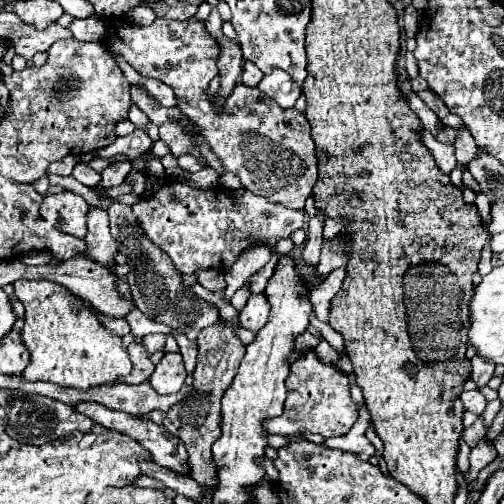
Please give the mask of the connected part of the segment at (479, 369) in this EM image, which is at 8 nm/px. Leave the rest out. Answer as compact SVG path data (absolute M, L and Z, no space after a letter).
M473 358L473 360L471 360L471 364L473 364L471 380L477 384L477 388L483 388L483 386L491 380L495 366L493 366L493 364L489 364L489 362L481 362L479 358Z

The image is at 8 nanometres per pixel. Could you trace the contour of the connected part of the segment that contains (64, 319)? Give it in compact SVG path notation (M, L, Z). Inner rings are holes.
M13 282L15 296L25 306L25 324L21 340L31 354L29 366L23 370L25 380L53 382L59 386L91 388L115 384L121 376L133 370L127 350L121 348L121 338L101 326L95 314L83 306L81 298L73 296L65 286L55 282Z

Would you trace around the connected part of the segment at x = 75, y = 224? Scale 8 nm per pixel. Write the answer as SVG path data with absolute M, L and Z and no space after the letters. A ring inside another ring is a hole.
M61 192L45 196L41 202L41 216L51 222L57 230L83 238L87 234L87 216L89 204L75 192Z

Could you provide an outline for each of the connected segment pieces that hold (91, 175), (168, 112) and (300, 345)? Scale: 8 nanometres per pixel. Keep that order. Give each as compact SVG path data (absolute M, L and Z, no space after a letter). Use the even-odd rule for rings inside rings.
M79 162L79 164L75 164L75 168L73 168L73 174L71 174L75 180L79 180L81 184L85 184L85 186L95 186L95 184L99 184L101 182L101 174L99 172L95 172L95 170L91 170L89 166L85 166L83 162Z
M131 86L131 100L147 114L147 118L151 120L151 122L155 122L157 126L159 124L163 124L165 120L179 120L181 124L185 124L185 128L191 128L187 122L185 122L185 118L177 112L177 108L165 108L165 106L161 106L161 104L157 104L153 98L149 98L143 90L139 90L137 86Z
M305 331L303 334L300 334L295 338L295 350L303 353L308 350L313 350L321 342L321 340L308 331Z

